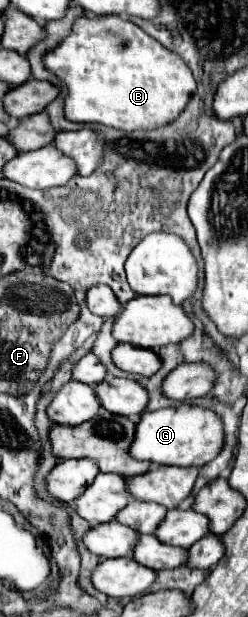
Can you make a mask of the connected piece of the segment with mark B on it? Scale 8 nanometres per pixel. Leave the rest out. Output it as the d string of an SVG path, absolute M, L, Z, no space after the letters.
M82 17L74 23L72 33L44 57L46 67L56 73L70 89L66 99L66 117L76 123L102 123L106 127L136 131L136 129L158 129L160 125L172 123L188 105L196 91L196 81L188 65L170 49L160 45L138 25L122 17Z

